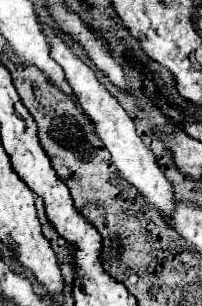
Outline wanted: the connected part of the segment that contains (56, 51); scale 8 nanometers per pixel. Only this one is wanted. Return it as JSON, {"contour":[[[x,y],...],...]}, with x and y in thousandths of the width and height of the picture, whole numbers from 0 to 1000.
{"contour":[[[213,78],[213,105],[233,111],[233,131],[252,137],[252,170],[262,170],[262,190],[312,216],[322,229],[322,248],[351,275],[351,288],[371,294],[371,314],[391,320],[391,340],[401,353],[421,359],[421,373],[470,399],[470,431],[480,444],[500,451],[510,477],[550,497],[550,516],[559,516],[559,536],[579,542],[589,569],[678,614],[678,627],[748,667],[777,680],[787,699],[807,699],[827,719],[847,719],[847,699],[866,693],[886,654],[866,654],[856,641],[856,608],[847,595],[817,582],[807,556],[787,549],[777,536],[777,516],[767,503],[698,464],[698,451],[678,444],[668,431],[668,405],[658,392],[639,386],[639,373],[599,353],[599,340],[530,301],[530,288],[480,261],[480,248],[460,242],[460,229],[411,209],[342,157],[332,144],[252,98]]]}

